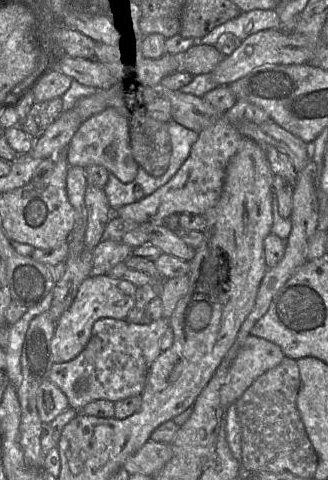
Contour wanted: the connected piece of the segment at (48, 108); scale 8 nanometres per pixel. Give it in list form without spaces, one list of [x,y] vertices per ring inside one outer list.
[[[55,98],[43,103],[35,103],[29,111],[26,120],[20,124],[21,129],[32,139],[39,139],[48,127],[62,113],[61,98]]]

